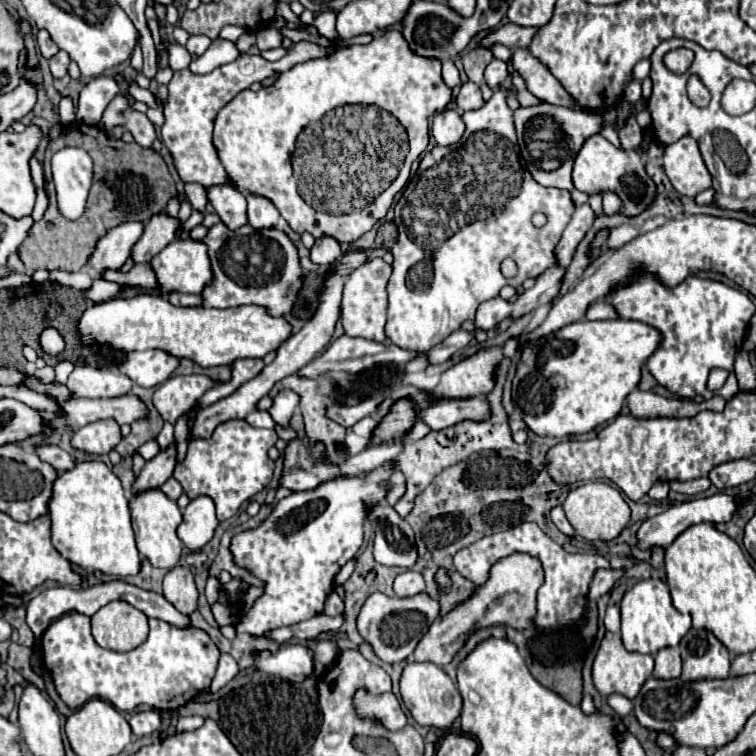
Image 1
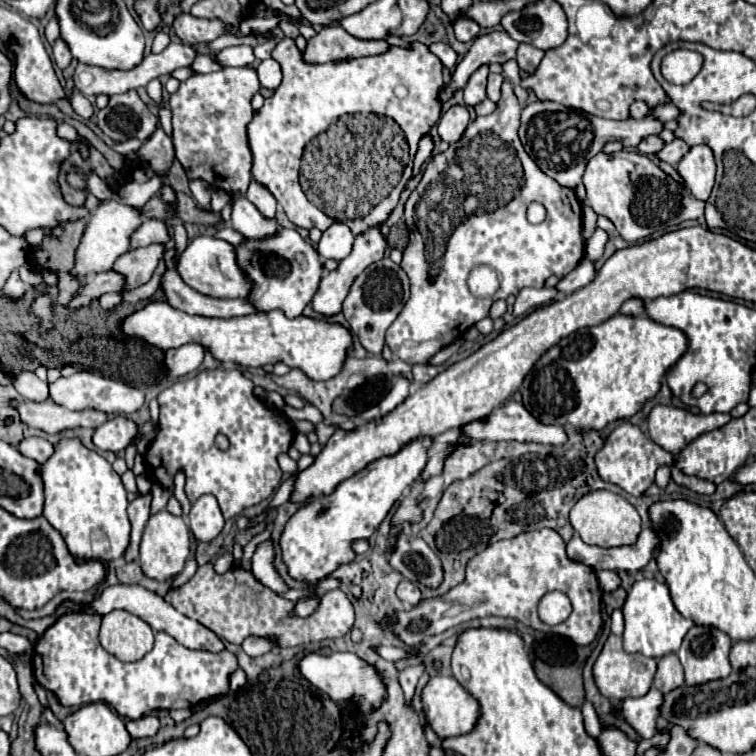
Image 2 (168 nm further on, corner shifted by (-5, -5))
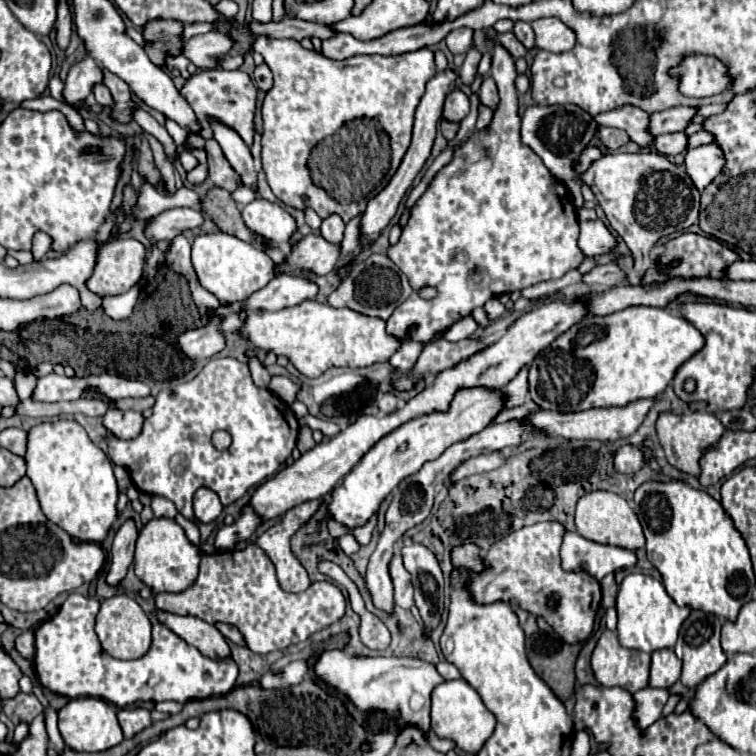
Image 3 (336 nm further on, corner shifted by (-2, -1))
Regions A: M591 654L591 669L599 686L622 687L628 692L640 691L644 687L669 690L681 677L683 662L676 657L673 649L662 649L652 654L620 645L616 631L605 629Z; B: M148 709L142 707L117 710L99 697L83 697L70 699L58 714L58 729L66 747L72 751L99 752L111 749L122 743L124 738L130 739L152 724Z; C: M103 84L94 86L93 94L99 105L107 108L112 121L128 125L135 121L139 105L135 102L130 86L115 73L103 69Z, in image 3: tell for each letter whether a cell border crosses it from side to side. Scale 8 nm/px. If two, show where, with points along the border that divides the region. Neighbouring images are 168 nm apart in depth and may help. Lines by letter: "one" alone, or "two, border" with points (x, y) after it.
A: two, border (651, 654), (648, 670), (649, 685)
B: two, border (117, 710), (117, 721), (124, 737)
C: two, border (102, 84), (107, 88), (112, 97), (109, 108)

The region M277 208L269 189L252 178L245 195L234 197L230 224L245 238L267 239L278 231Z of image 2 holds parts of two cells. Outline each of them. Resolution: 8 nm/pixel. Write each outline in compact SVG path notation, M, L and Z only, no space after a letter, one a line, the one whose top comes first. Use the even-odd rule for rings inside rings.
M255 178L251 179L244 196L259 209L259 212L265 218L275 218L276 210L279 208L277 200L275 200L269 189L255 181Z
M245 196L234 197L230 224L248 239L267 239L278 231L276 218L265 218Z

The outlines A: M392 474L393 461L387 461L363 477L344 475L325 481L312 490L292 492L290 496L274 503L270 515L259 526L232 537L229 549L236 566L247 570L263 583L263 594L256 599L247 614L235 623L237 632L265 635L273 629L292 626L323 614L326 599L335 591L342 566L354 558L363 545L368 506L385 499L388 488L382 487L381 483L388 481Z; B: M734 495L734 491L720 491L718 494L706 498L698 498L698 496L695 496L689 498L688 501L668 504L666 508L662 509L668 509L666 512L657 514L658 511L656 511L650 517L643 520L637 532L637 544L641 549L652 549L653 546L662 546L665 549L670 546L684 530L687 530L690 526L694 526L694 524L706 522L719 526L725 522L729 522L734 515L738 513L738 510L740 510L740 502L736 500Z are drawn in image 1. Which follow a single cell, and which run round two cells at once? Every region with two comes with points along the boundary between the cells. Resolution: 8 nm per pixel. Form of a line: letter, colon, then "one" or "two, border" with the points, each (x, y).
A: one
B: one

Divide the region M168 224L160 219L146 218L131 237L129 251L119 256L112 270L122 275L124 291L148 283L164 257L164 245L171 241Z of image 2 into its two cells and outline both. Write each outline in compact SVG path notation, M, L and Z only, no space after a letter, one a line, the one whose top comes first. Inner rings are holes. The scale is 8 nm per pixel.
M146 218L146 221L133 233L130 248L138 249L151 244L165 245L167 241L171 241L171 235L169 235L167 226L166 221Z
M151 244L138 249L129 248L129 251L119 256L112 270L122 275L124 291L148 283L164 254L164 245Z

